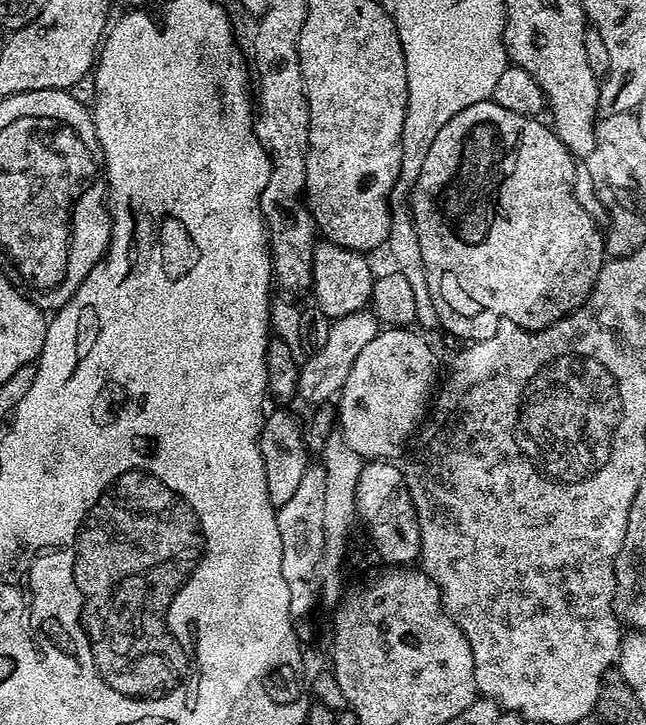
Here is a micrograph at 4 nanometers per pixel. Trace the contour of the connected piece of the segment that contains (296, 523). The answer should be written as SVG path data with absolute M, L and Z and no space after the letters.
M309 463L298 491L286 502L286 506L276 509L278 534L282 538L282 578L290 590L290 618L296 637L302 642L315 634L312 625L312 611L316 612L320 598L320 559L323 554L323 523L325 521L326 474L319 463Z

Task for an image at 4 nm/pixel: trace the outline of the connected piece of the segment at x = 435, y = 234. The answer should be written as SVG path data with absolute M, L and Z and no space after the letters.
M489 98L474 106L466 106L466 110L455 112L450 122L436 129L434 142L430 142L427 150L422 153L421 160L424 161L420 164L420 173L415 173L414 176L416 185L412 191L412 217L439 327L441 329L444 327L450 335L464 340L460 342L475 342L490 338L496 333L496 327L506 320L514 322L519 328L525 328L528 332L540 332L552 324L557 324L563 316L575 312L591 294L594 282L604 265L606 253L601 225L592 220L574 196L576 160L551 127L542 121L543 119L534 116L514 114L514 110L505 110L503 106L498 106Z

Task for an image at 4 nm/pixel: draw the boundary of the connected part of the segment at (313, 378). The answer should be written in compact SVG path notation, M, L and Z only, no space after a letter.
M369 309L355 311L332 320L330 333L320 352L311 353L299 367L297 395L299 399L317 406L331 401L341 392L357 356L380 331L380 321Z

